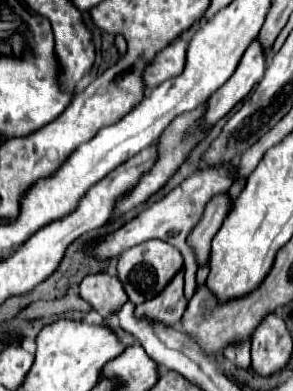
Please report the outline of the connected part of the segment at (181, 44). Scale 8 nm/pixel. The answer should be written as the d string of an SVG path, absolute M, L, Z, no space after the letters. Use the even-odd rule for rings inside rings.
M187 37L173 41L169 47L165 47L153 63L145 69L145 87L147 91L161 85L163 81L177 77L185 69L185 51L187 51Z

